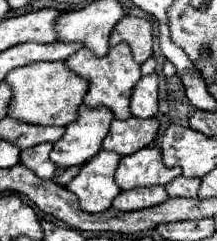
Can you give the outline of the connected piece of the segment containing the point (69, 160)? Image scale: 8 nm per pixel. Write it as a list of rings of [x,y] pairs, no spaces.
[[[79,107],[77,119],[65,127],[65,135],[53,143],[51,161],[57,167],[73,167],[87,163],[93,155],[99,153],[101,141],[109,131],[113,113],[107,107],[89,109]]]

